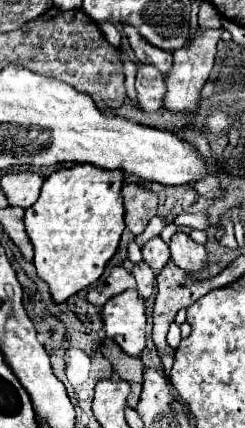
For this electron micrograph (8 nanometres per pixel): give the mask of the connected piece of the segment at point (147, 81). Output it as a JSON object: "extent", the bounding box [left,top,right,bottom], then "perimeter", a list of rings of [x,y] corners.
{"extent":[135,65,165,111],"perimeter":[[[139,65],[135,89],[137,89],[137,101],[143,111],[157,111],[163,107],[165,83],[163,75],[157,69],[149,65]]]}

